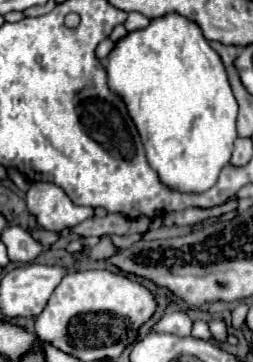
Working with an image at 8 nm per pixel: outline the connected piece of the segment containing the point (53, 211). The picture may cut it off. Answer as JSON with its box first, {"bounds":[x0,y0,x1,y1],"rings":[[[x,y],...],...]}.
{"bounds":[28,183,94,231],"rings":[[[40,183],[36,187],[38,189],[30,189],[34,195],[30,195],[28,211],[38,217],[42,229],[62,231],[64,227],[74,227],[94,215],[92,207],[74,205],[68,195],[52,183]]]}

